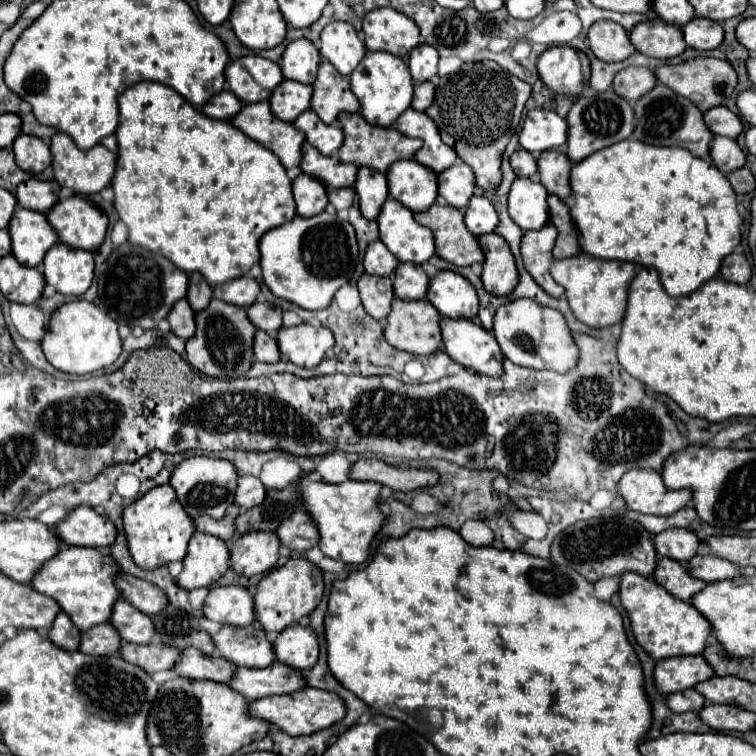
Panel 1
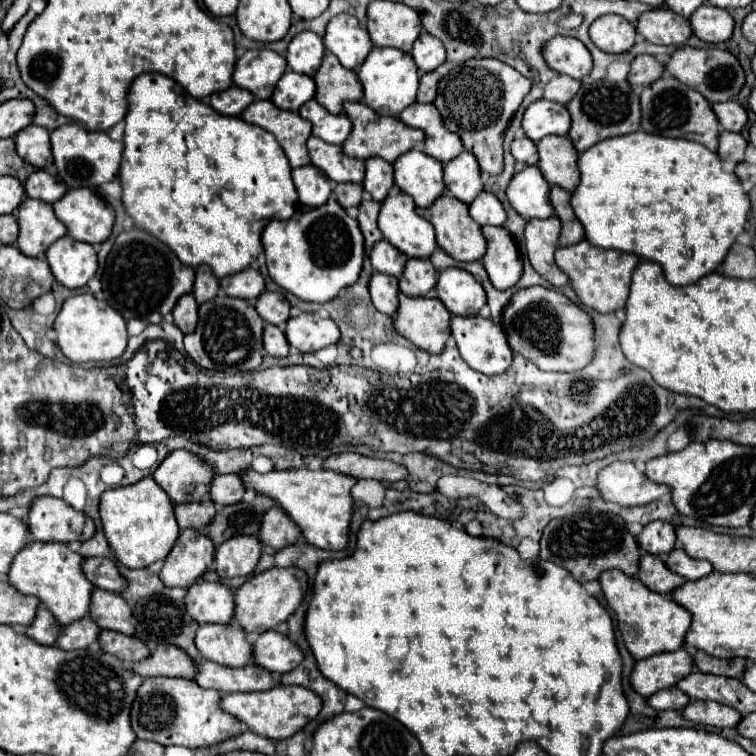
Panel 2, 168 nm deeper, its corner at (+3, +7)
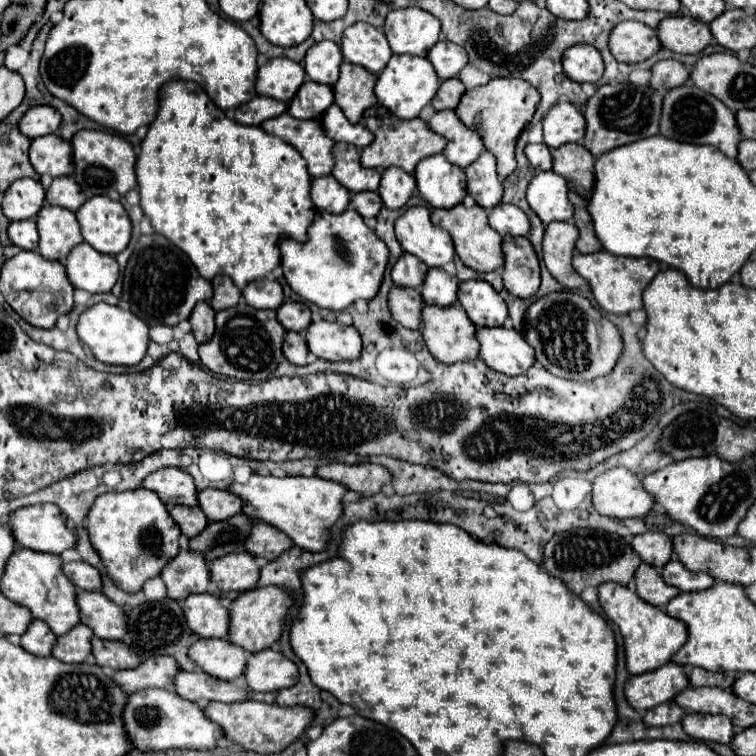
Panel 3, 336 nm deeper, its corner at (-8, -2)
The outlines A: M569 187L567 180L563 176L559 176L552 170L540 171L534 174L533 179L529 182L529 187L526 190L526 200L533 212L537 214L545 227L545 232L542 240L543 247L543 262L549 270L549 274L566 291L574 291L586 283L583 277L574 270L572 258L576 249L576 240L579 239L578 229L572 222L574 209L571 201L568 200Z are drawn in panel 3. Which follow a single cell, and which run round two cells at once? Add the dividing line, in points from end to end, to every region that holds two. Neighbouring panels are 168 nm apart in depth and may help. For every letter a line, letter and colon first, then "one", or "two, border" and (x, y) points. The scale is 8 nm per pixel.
A: two, border (571, 222), (569, 220), (554, 220), (546, 227)

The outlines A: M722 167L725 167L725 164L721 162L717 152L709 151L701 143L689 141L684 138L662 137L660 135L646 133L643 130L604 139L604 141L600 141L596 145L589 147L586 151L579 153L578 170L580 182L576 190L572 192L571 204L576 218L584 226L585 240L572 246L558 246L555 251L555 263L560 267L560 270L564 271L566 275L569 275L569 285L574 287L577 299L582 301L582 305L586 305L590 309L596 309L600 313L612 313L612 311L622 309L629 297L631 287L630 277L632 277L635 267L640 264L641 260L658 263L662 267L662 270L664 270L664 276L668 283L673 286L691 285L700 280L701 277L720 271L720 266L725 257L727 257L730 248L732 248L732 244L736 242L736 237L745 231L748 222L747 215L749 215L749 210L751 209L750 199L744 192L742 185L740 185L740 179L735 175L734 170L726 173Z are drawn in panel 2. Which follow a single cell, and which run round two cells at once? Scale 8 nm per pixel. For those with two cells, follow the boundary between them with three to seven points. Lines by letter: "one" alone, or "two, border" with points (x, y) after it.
A: two, border (585, 240), (601, 248), (614, 248), (620, 251), (631, 252), (641, 259)

